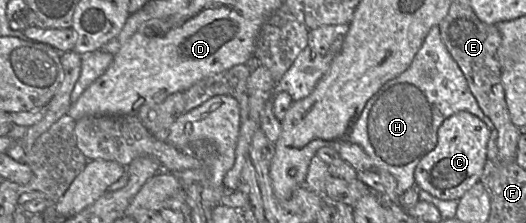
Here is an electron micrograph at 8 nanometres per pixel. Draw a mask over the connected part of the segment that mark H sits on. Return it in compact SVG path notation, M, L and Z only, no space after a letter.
M433 26L422 46L405 71L385 83L369 99L359 118L353 123L346 135L346 140L359 145L373 162L376 170L391 173L397 181L397 199L415 185L414 171L423 156L437 145L437 132L447 118L460 111L467 111L480 118L488 128L495 129L491 120L484 115L471 93L467 80L444 45L439 26Z

